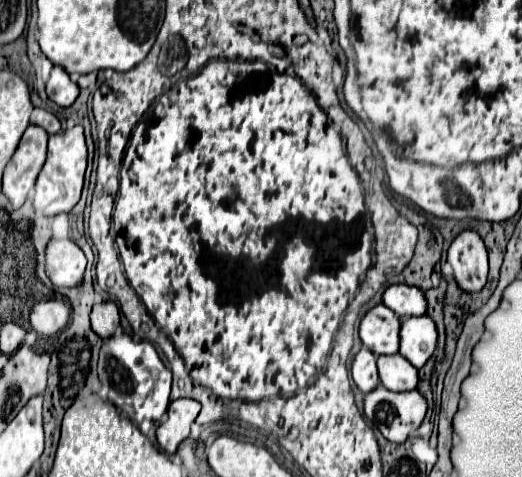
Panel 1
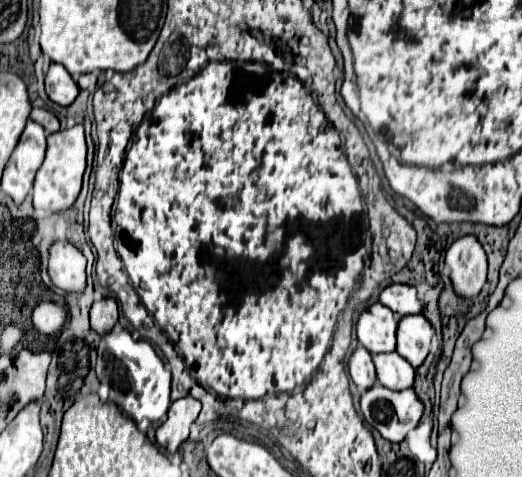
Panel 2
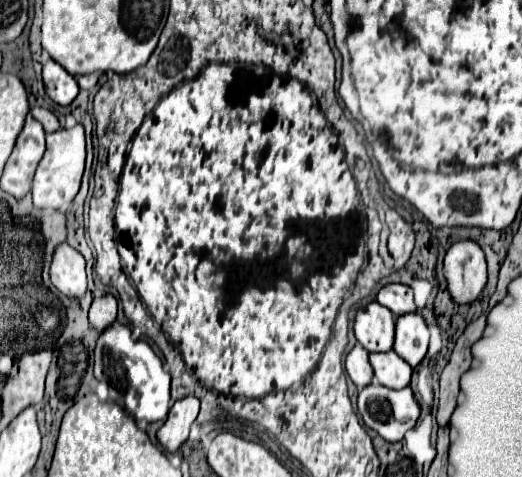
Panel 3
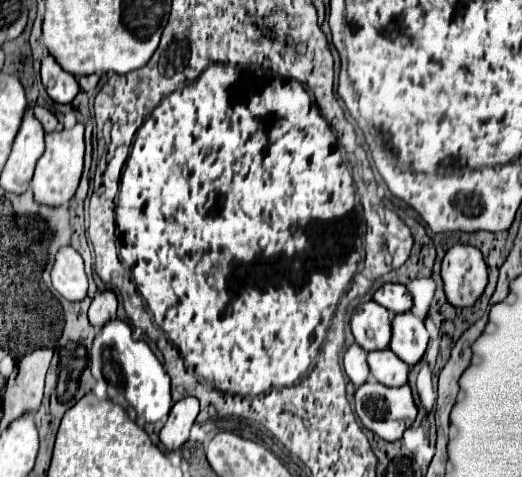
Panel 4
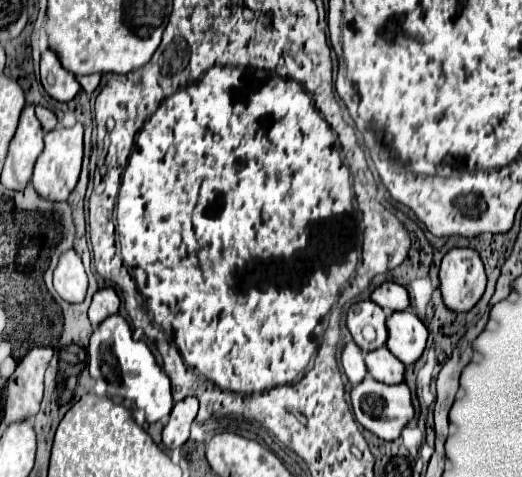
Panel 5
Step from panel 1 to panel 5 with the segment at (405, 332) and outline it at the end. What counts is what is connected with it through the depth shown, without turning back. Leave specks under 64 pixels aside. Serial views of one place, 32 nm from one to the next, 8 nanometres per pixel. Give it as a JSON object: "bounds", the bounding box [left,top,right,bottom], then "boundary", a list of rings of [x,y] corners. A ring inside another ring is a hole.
{"bounds":[386,310,428,366],"boundary":[[[400,310],[386,318],[386,328],[386,348],[406,366],[414,364],[422,356],[428,340],[428,330],[422,320],[410,310]]]}

